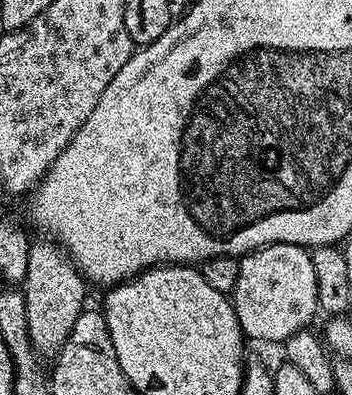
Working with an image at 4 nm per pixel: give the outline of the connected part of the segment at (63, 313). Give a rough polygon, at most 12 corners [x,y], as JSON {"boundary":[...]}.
{"boundary":[[29,245],[26,328],[41,359],[66,344],[86,279],[63,246]]}

